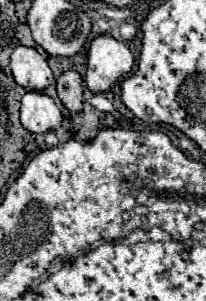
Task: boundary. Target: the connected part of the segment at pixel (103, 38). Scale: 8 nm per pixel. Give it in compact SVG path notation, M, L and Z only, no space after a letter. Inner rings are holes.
M99 35L91 41L87 53L87 87L97 91L109 91L111 85L133 67L133 55L123 41L113 39L111 35Z

